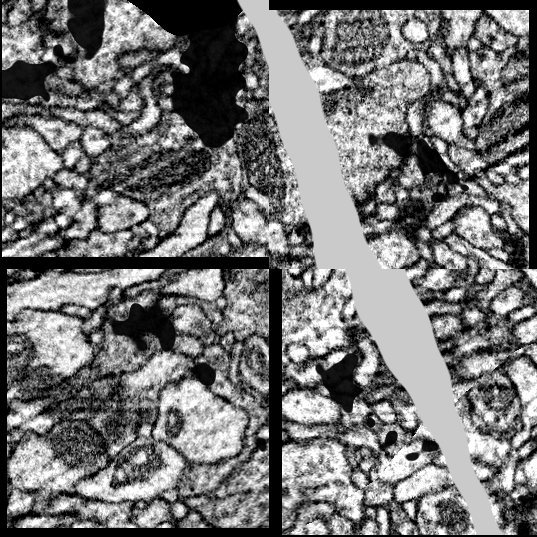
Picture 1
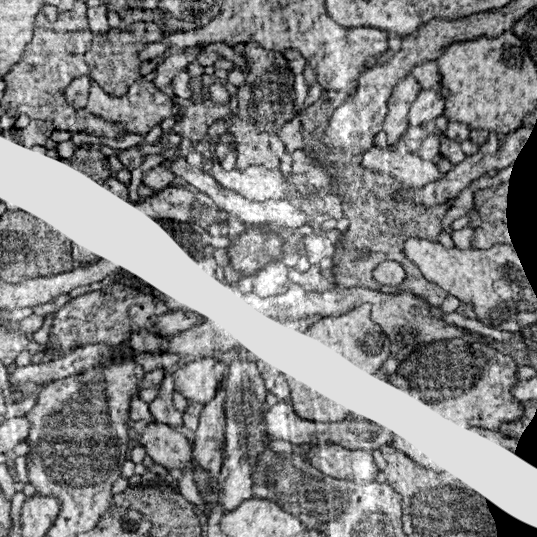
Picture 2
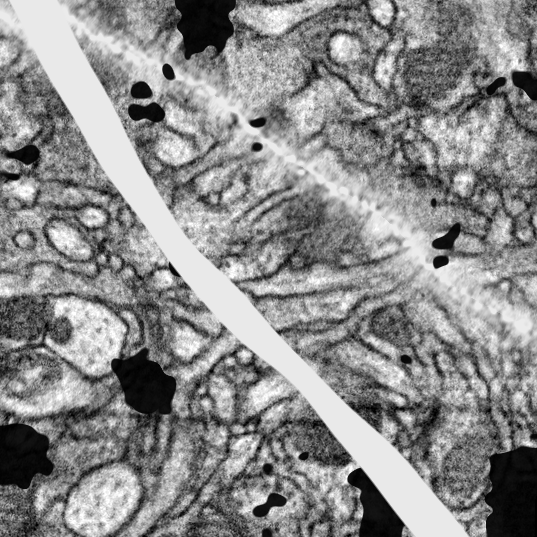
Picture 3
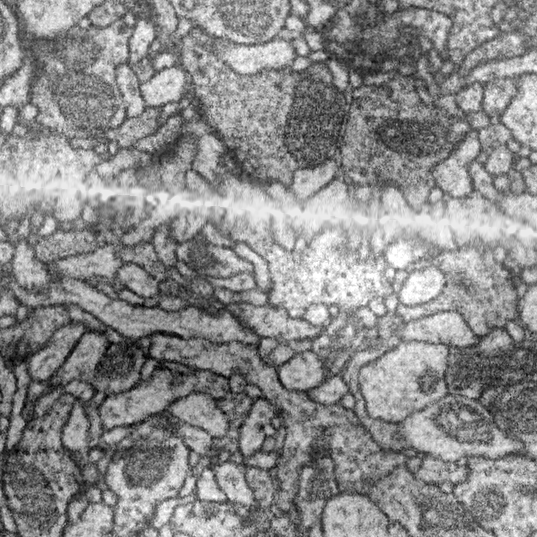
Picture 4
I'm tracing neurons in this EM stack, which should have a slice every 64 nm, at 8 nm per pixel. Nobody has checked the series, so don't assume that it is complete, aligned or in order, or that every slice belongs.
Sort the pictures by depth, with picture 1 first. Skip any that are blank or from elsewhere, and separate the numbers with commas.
1, 4, 3, 2

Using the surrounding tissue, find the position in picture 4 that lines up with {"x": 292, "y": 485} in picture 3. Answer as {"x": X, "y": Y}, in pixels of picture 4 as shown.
{"x": 179, "y": 510}

